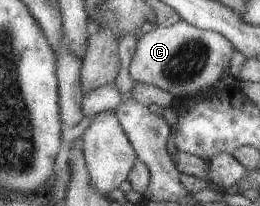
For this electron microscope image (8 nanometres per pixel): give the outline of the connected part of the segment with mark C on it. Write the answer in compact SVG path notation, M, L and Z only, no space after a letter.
M179 19L167 27L144 28L135 42L128 74L133 82L150 84L172 97L191 96L207 91L229 66L233 45L222 34L201 29Z

